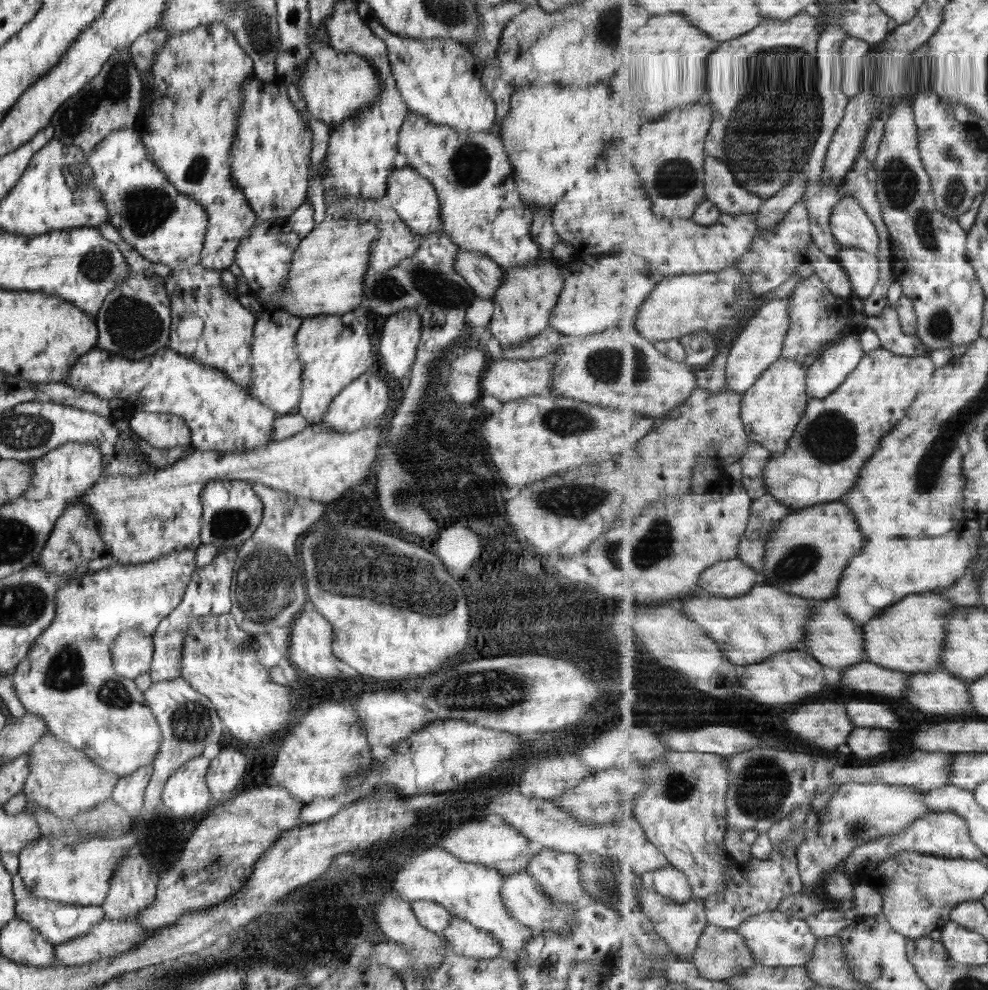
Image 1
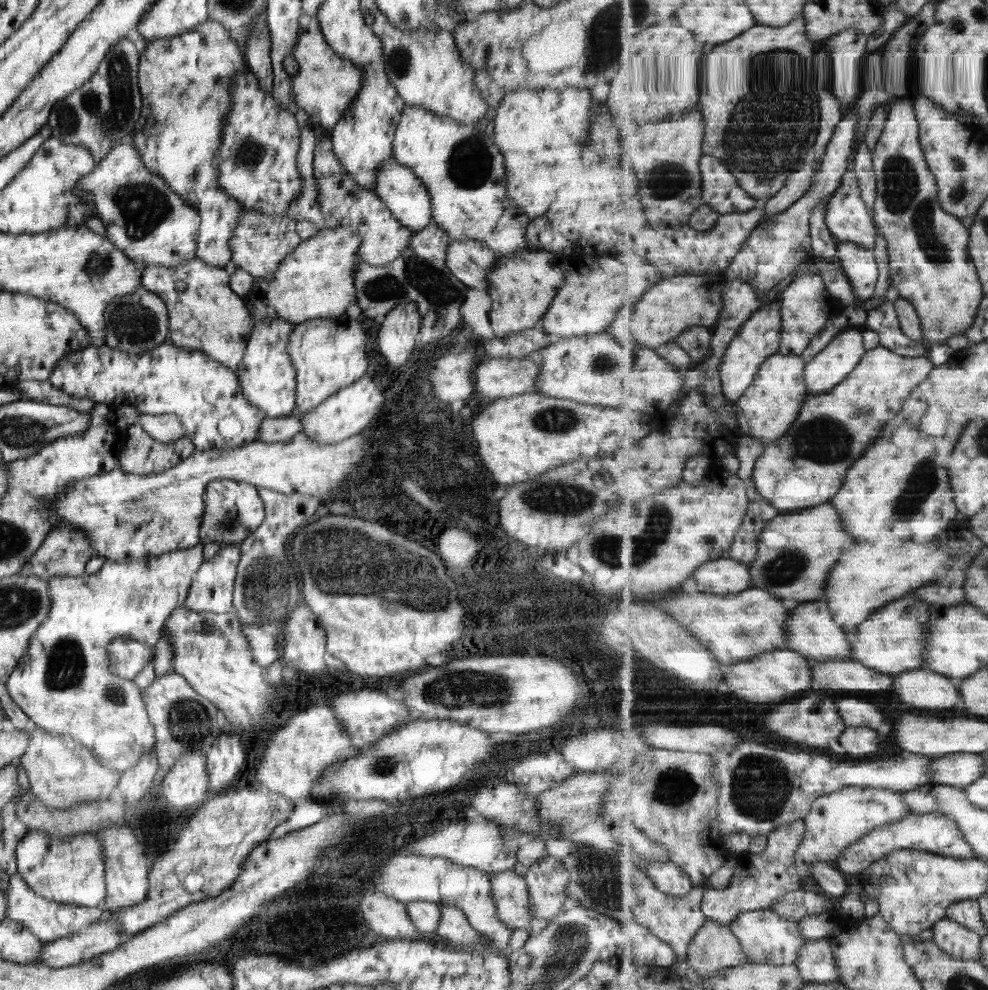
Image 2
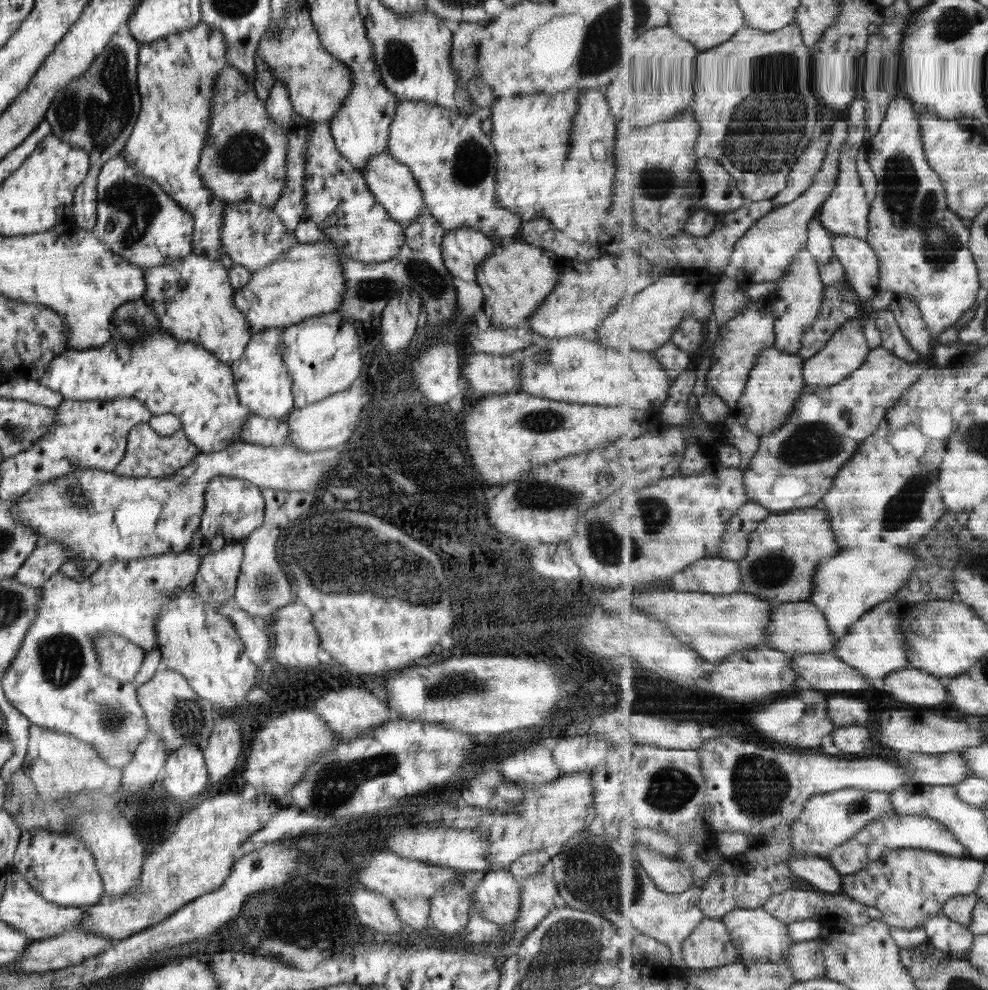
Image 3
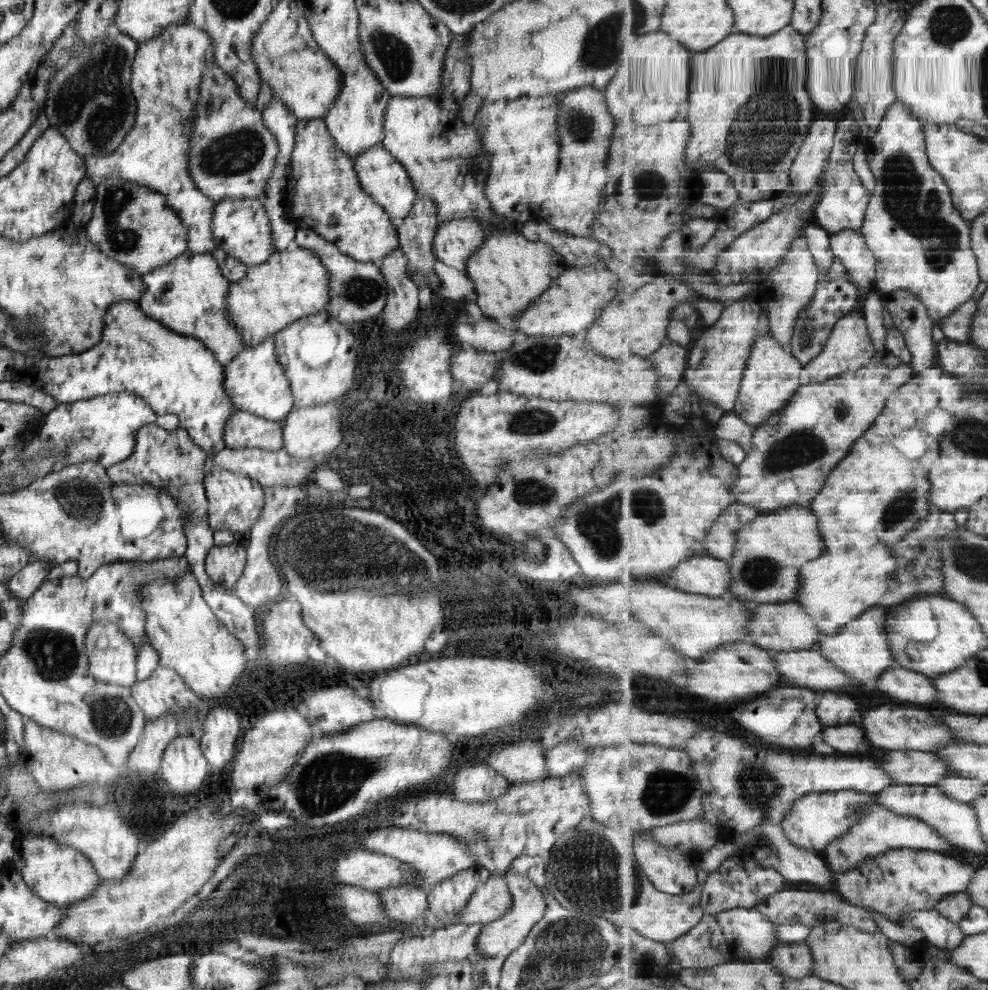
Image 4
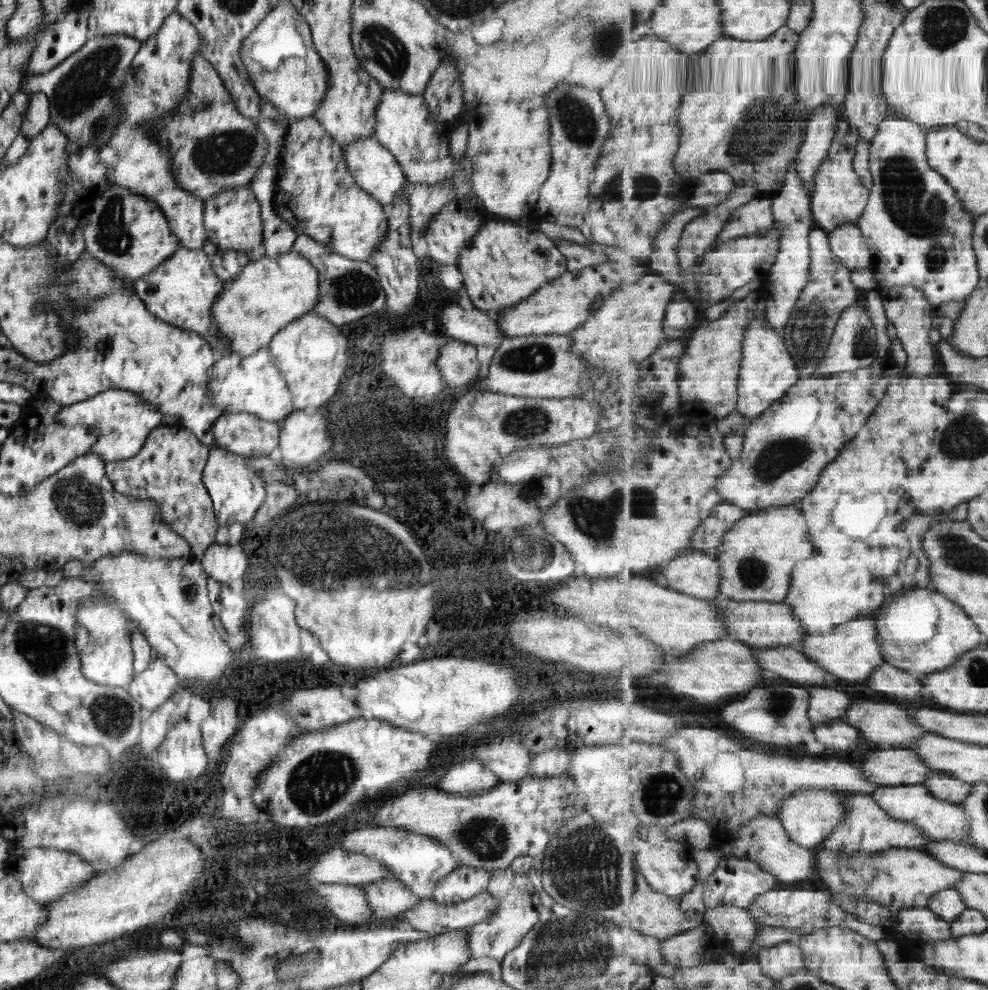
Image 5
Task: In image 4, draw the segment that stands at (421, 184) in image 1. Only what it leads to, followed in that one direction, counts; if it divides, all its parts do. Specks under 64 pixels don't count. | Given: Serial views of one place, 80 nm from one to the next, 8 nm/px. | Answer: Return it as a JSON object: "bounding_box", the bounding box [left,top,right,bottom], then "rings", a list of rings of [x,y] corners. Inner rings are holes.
{"bounding_box":[352,145,417,221],"rings":[[[375,145],[363,151],[363,154],[353,158],[352,168],[355,170],[355,176],[359,180],[361,189],[387,211],[391,220],[401,221],[407,216],[417,194],[410,184],[403,166],[391,157],[387,150],[384,150],[381,145]]]}

